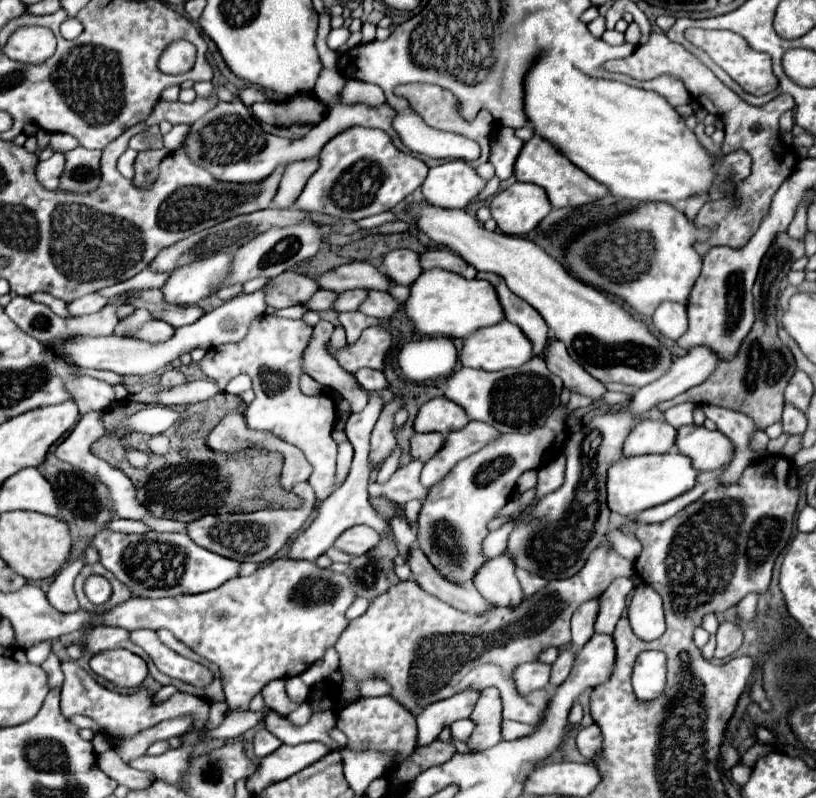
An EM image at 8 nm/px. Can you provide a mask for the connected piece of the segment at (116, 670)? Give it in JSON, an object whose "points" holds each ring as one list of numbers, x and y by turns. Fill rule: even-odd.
{"points":[[105,650,91,658,91,670,123,688,135,688,147,676,147,664,127,650]]}

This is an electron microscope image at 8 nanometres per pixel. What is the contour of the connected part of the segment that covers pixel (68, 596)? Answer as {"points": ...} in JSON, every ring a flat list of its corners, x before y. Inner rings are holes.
{"points":[[83,556,69,562,65,568,61,568,53,576,53,582,51,582,49,590,47,590,47,600,59,612,73,612,73,610,79,608,79,602,77,602,77,598,73,594,73,580,79,574,81,568,83,568]]}

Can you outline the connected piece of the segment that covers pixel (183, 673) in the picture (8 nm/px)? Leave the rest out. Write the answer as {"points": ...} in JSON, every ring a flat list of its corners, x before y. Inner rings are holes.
{"points":[[135,630,131,640,135,640,135,644,139,644,151,656,153,664,171,678,179,678,193,686,207,686,213,680,213,674,205,666,187,660,175,650,167,648,153,630]]}

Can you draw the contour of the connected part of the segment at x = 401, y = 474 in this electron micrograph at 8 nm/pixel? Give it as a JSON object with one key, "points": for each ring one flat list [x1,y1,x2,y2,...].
{"points":[[413,460,407,466,397,468,397,472,385,484,376,482,369,484,369,497,385,496,397,504,407,504,409,500,425,502,429,490,423,488,419,482,421,468,423,468,423,462,417,462,417,460]]}

